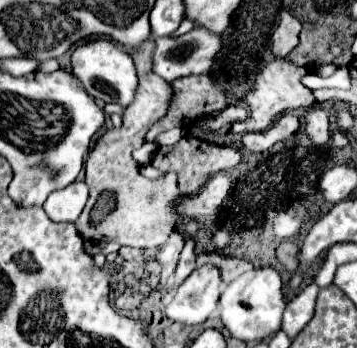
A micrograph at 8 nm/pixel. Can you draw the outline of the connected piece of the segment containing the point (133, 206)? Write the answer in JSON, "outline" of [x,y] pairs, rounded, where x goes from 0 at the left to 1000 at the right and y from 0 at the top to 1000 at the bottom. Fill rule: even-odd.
{"outline":[[[412,115],[384,149],[373,149],[373,172],[378,172],[384,218],[389,218],[378,287],[373,287],[373,299],[361,299],[361,310],[350,310],[345,362],[300,374],[272,402],[266,425],[244,448],[238,523],[249,534],[249,575],[210,644],[232,684],[249,684],[269,695],[319,695],[342,707],[387,713],[434,713],[440,707],[445,713],[473,690],[479,667],[490,661],[496,638],[507,632],[507,615],[496,609],[496,580],[513,569],[513,557],[501,552],[496,500],[473,494],[445,523],[417,517],[389,500],[389,471],[367,454],[367,431],[389,425],[406,408],[406,379],[468,328],[473,299],[485,287],[485,247],[429,207],[429,172],[423,172],[429,144],[434,144],[434,121]],[[289,552],[319,557],[325,595],[289,635],[255,644],[255,626],[249,626],[255,598],[266,592],[272,569]]]}

